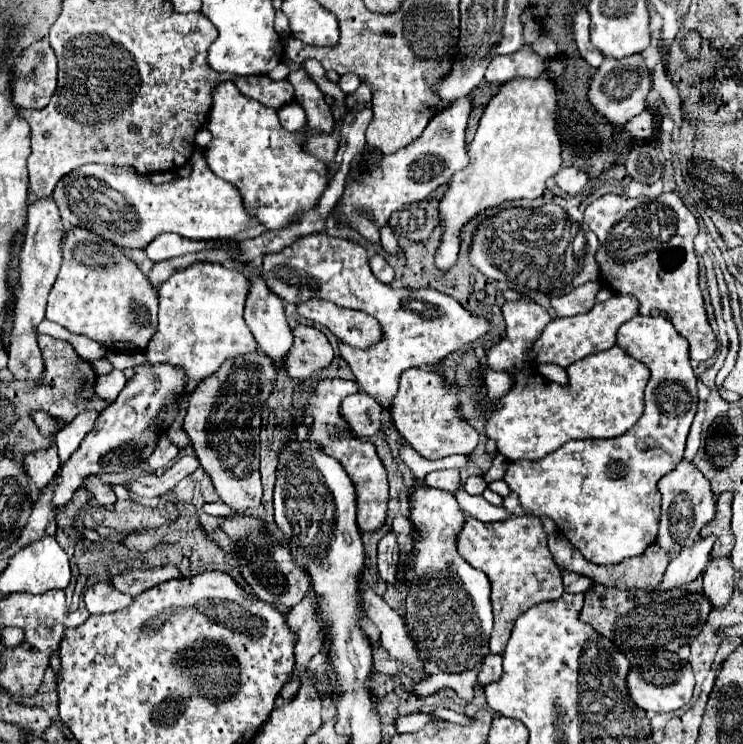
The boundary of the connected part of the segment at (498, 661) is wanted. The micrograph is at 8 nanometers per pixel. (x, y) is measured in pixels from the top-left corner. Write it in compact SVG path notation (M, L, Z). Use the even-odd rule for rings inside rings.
M488 654L482 662L482 668L478 672L478 682L484 686L488 682L494 682L502 676L502 656L500 654Z

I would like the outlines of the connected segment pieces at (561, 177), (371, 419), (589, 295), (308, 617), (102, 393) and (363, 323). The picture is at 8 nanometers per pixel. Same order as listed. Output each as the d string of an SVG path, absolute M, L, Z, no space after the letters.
M574 166L570 168L562 168L556 176L554 176L556 184L560 190L564 190L566 194L578 194L584 190L584 186L588 184L588 176L584 170L578 170Z
M362 390L342 400L340 416L358 438L372 438L382 430L382 408Z
M586 282L584 286L578 286L566 296L552 298L552 308L558 312L558 316L576 316L586 310L590 310L596 304L596 292L600 290L600 282Z
M312 588L308 590L308 596L286 614L286 624L296 634L296 646L294 646L296 670L292 672L292 678L298 678L308 668L310 660L322 650L320 648L322 624L318 622L318 596L314 594Z
M112 370L110 374L104 374L104 376L98 376L98 382L96 382L96 394L104 400L114 400L122 386L126 384L126 376L124 372L118 372L118 370Z
M308 300L298 304L298 314L326 326L340 342L350 344L354 348L366 350L374 342L382 340L382 326L376 322L376 318L370 318L364 312L338 308L332 302L326 300Z

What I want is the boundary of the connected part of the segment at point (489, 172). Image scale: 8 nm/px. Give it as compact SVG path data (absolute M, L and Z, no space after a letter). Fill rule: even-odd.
M514 78L508 80L506 84L502 84L500 92L496 96L492 96L492 100L488 102L476 136L468 146L468 156L470 156L470 164L466 166L466 170L456 172L452 176L452 180L448 182L448 190L440 200L440 222L442 222L442 238L440 238L440 248L436 254L436 268L446 272L454 266L458 252L460 252L460 242L462 242L462 228L476 216L480 216L482 212L490 210L490 208L498 208L506 202L512 200L534 200L540 198L544 188L546 188L546 180L550 176L554 176L560 166L562 166L562 158L560 158L562 146L560 146L560 138L556 132L556 96L554 96L554 84L546 78Z

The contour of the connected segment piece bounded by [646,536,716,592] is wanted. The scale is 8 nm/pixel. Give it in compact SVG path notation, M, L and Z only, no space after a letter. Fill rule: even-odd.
M706 538L706 540L698 540L692 548L682 550L666 568L664 578L660 582L660 586L656 590L646 590L646 592L668 592L674 588L682 588L686 584L690 584L692 580L696 580L708 564L710 558L710 550L716 538Z

